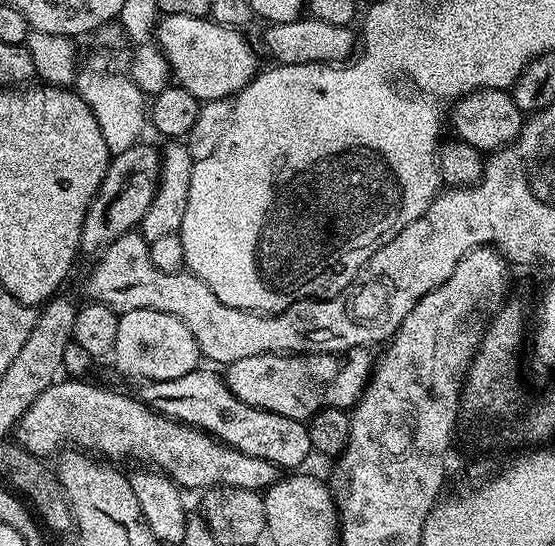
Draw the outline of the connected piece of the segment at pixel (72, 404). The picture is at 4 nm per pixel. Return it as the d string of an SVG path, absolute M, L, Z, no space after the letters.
M66 377L44 389L18 422L17 442L39 457L57 456L67 449L81 449L110 461L143 459L146 462L143 464L167 475L182 489L235 487L265 492L280 477L280 469L272 465L272 461L248 457L248 453L240 453L235 447L218 442L199 427L177 423L175 419L154 411L141 398L134 396L133 399L122 391L109 391L106 387L86 382L90 381Z

